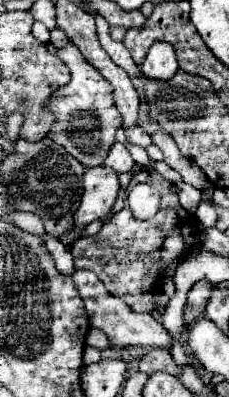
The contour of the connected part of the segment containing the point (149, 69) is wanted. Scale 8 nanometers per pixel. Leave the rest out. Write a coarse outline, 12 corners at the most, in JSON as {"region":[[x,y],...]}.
{"region":[[155,43],[141,65],[147,79],[167,81],[179,65],[169,43]]}

